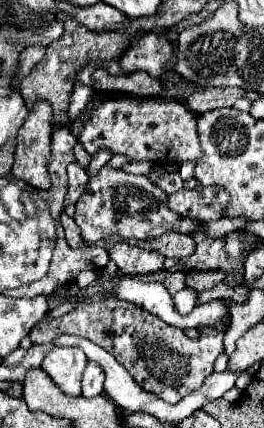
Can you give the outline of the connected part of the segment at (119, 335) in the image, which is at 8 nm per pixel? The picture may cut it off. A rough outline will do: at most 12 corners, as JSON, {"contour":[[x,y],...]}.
{"contour":[[118,298],[80,302],[30,332],[100,344],[144,392],[170,404],[198,390],[224,328],[190,340]]}

